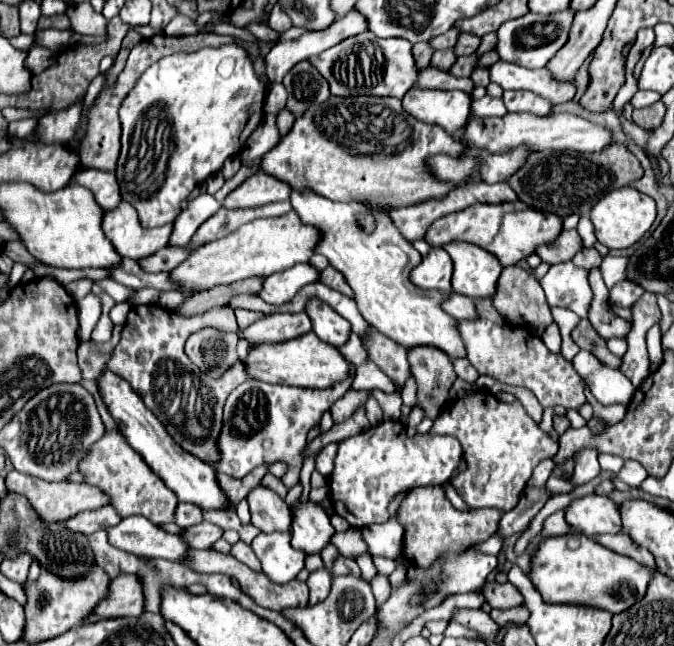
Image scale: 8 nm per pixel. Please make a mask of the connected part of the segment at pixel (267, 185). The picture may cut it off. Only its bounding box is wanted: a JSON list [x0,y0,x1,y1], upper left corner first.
[222,172,292,210]

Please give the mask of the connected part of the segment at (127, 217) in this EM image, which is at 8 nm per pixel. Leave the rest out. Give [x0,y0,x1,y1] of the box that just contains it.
[102,202,172,260]

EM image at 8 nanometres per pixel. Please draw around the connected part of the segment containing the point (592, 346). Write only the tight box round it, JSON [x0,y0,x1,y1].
[572,320,622,368]

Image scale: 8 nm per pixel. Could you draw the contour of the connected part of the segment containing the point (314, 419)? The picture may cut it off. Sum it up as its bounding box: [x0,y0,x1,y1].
[216,366,356,488]

